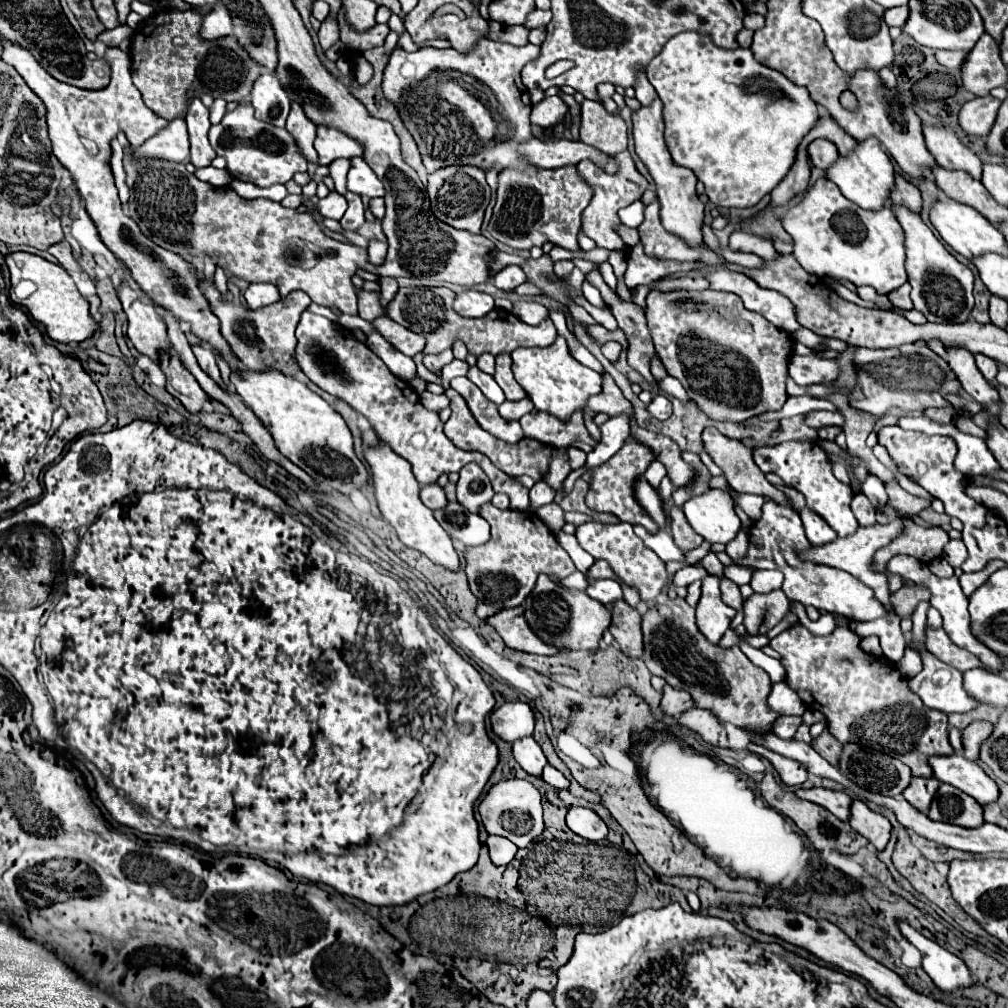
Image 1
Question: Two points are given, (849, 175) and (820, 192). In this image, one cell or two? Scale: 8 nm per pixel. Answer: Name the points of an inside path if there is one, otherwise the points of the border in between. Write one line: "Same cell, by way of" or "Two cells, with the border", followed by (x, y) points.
Two cells, with the border (827, 178), (839, 187), (840, 192), (848, 200), (853, 201), (853, 203), (856, 203), (863, 209), (880, 211), (887, 205)

